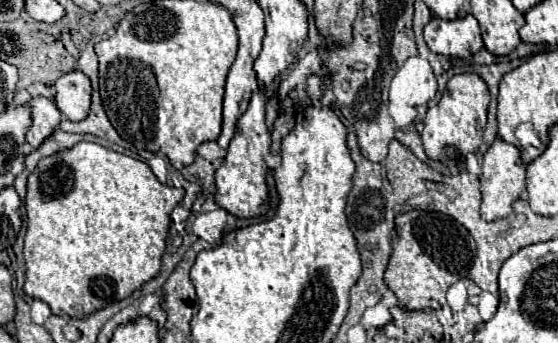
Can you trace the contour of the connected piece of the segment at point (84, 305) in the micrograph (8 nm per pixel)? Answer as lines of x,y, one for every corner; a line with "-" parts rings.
79,142
69,150
39,160
29,176
25,198
25,294
47,302
53,314
71,318
129,298
159,274
171,210
181,202
183,194
183,188
161,184
145,162
93,142

